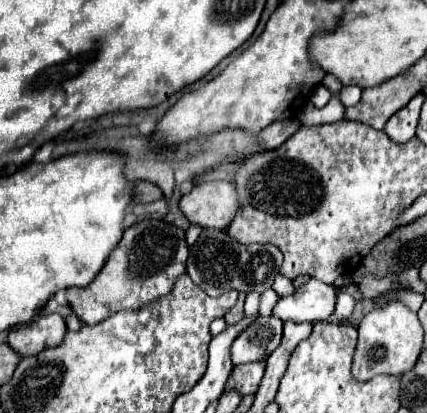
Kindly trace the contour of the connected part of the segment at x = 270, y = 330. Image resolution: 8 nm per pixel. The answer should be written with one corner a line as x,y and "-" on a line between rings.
274,315
258,317
238,339
234,339
230,355
234,365
264,361
280,345
282,339
282,321

